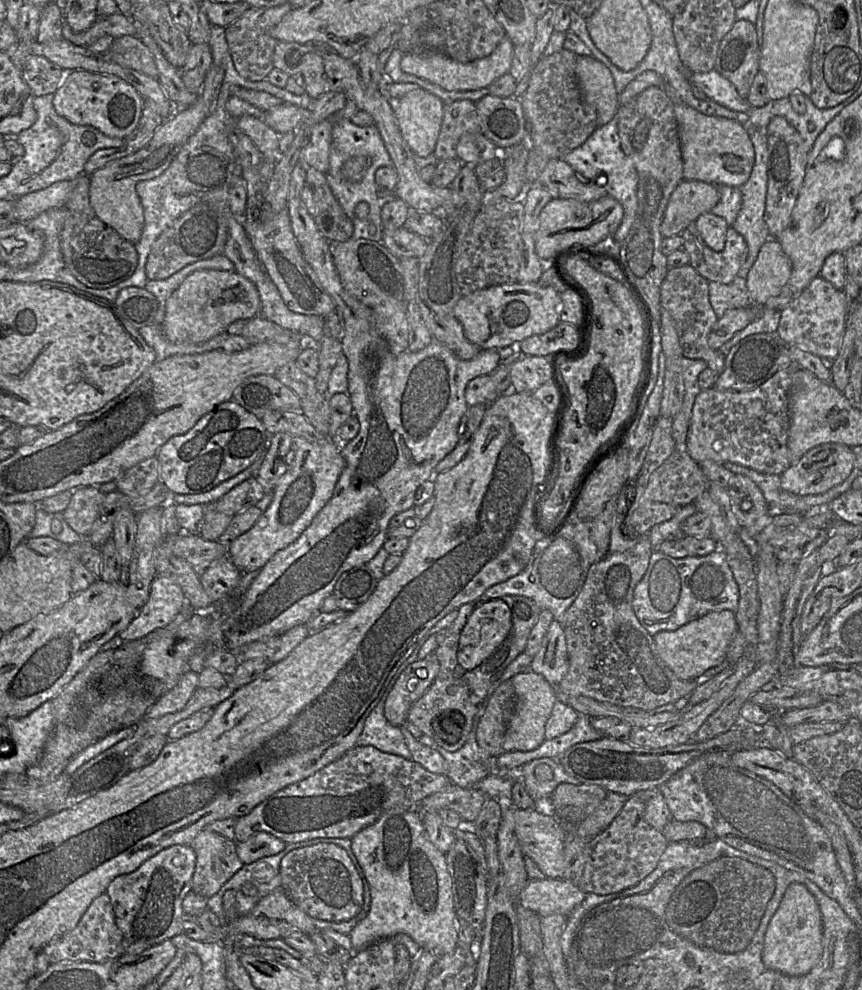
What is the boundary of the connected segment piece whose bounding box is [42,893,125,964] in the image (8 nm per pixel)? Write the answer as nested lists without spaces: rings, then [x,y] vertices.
[[[104,893],[93,900],[73,930],[49,942],[42,952],[47,956],[50,964],[79,961],[105,963],[125,954],[123,941],[124,937],[116,924],[110,897]]]

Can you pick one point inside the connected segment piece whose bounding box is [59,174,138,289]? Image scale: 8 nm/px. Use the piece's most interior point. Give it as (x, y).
(99, 257)

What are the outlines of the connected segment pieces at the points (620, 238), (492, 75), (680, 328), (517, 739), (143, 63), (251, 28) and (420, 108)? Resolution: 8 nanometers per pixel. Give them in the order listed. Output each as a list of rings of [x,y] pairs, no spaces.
[[[618,112],[607,124],[598,127],[581,146],[565,154],[562,160],[567,162],[576,174],[586,181],[595,182],[599,176],[606,176],[604,188],[607,196],[616,199],[624,209],[622,222],[613,234],[614,239],[622,244],[636,217],[638,174],[631,158],[621,149],[618,134]]]
[[[505,36],[490,55],[468,63],[455,61],[442,53],[423,51],[404,54],[400,66],[403,72],[413,74],[448,91],[478,90],[488,88],[497,78],[509,72],[513,48],[513,43]]]
[[[690,264],[670,268],[661,285],[660,304],[674,320],[683,356],[705,361],[707,368],[719,375],[724,370],[726,355],[708,344],[709,333],[718,320],[710,304],[708,284]]]
[[[532,670],[523,671],[511,678],[516,692],[516,706],[508,724],[503,751],[530,751],[538,748],[545,739],[545,727],[554,704],[558,700],[556,687]]]
[[[137,36],[114,39],[110,48],[100,56],[124,68],[133,69],[152,78],[158,77],[158,69],[151,52]]]
[[[286,3],[275,7],[258,8],[251,7],[242,14],[235,22],[226,27],[225,38],[228,45],[228,49],[234,64],[236,71],[246,80],[261,81],[265,80],[273,67],[273,53],[275,46],[279,41],[269,35],[269,31],[276,26],[283,16],[288,13],[293,7]]]
[[[419,86],[394,102],[403,139],[415,155],[434,153],[443,121],[443,101]]]

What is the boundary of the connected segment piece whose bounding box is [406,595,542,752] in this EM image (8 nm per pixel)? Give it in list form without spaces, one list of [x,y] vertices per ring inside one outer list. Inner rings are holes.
[[[503,595],[499,598],[508,604],[511,611],[511,630],[504,641],[479,665],[472,669],[464,668],[458,662],[459,640],[462,629],[477,603],[467,603],[459,607],[459,614],[448,628],[447,637],[434,651],[440,664],[439,673],[407,714],[407,722],[413,723],[423,734],[450,752],[461,749],[467,742],[474,717],[487,696],[489,688],[502,676],[507,666],[525,650],[530,631],[542,610],[526,596]]]

